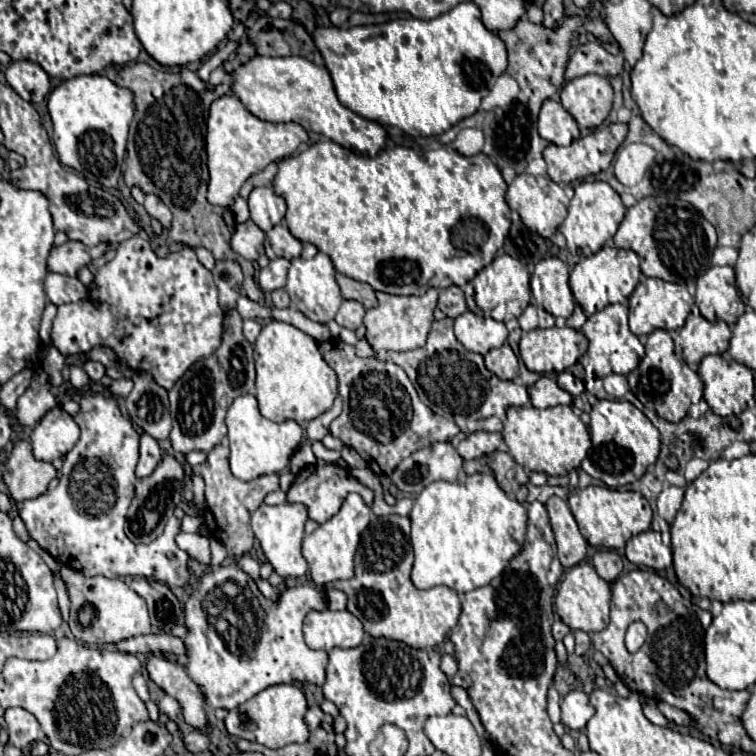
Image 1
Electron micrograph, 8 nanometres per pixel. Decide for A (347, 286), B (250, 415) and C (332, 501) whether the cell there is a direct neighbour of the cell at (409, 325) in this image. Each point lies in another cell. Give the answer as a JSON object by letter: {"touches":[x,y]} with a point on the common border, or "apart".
{"A":{"touches":[376,301]},"B":"apart","C":"apart"}

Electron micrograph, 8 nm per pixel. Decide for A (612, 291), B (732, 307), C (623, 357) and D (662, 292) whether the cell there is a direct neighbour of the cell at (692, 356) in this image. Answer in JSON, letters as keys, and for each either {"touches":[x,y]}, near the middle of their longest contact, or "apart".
{"A":"apart","B":{"touches":[713,321]},"C":"apart","D":{"touches":[687,316]}}

